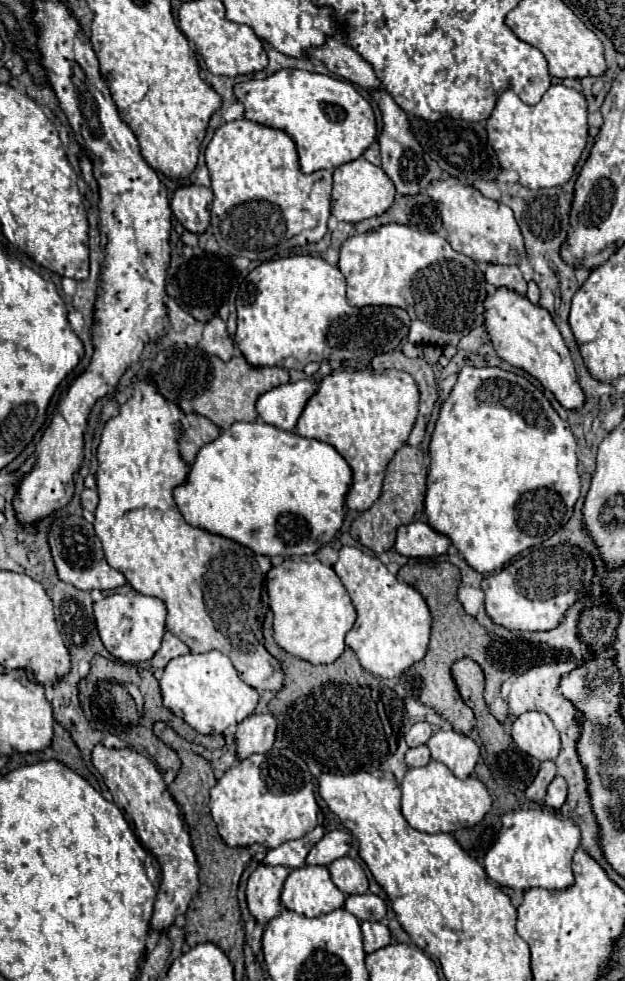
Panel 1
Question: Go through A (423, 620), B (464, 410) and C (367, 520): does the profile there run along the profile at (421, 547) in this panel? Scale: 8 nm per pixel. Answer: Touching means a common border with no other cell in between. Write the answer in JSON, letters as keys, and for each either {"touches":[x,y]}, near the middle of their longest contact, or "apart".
{"A":"apart","B":{"touches":[437,530]},"C":{"touches":[403,524]}}

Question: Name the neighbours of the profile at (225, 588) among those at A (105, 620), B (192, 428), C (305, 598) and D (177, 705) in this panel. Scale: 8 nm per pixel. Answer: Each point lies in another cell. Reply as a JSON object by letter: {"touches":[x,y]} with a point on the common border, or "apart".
{"A":{"touches":[155,598]},"B":{"touches":[177,443]},"C":{"touches":[266,574]},"D":{"touches":[233,666]}}

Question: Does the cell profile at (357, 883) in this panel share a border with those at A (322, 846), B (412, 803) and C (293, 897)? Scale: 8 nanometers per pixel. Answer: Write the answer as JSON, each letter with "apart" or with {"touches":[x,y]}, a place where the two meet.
{"A":{"touches":[335,859]},"B":"apart","C":{"touches":[333,882]}}

